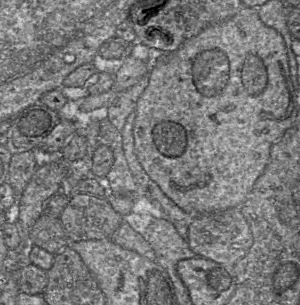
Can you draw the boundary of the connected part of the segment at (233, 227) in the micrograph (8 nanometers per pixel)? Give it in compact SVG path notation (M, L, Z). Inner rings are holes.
M239 208L196 215L188 229L187 243L196 256L222 265L234 266L250 250L253 237L249 224Z

